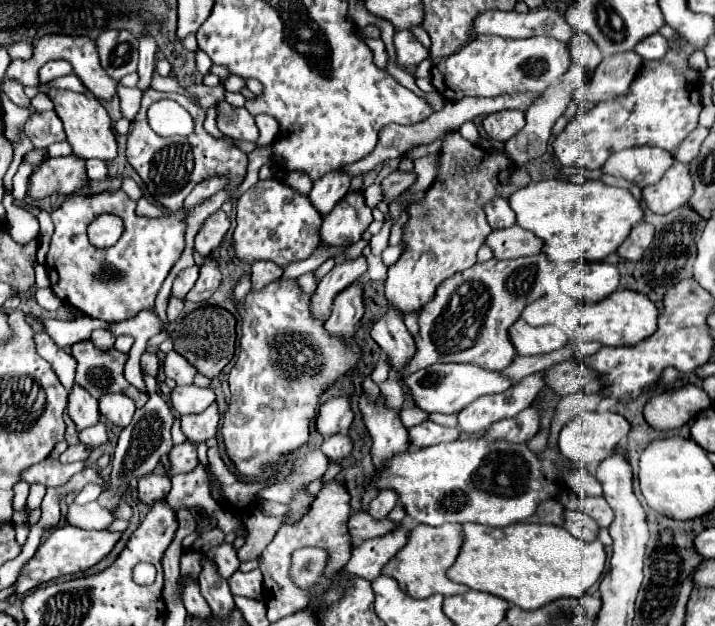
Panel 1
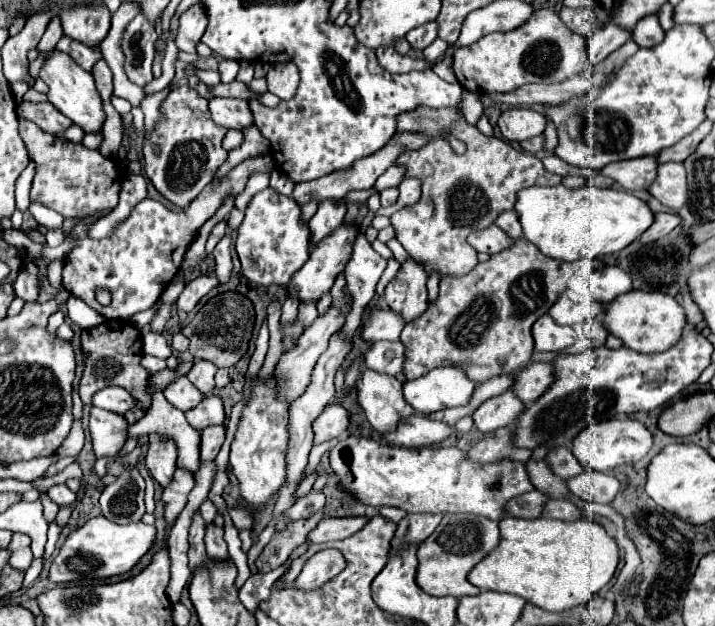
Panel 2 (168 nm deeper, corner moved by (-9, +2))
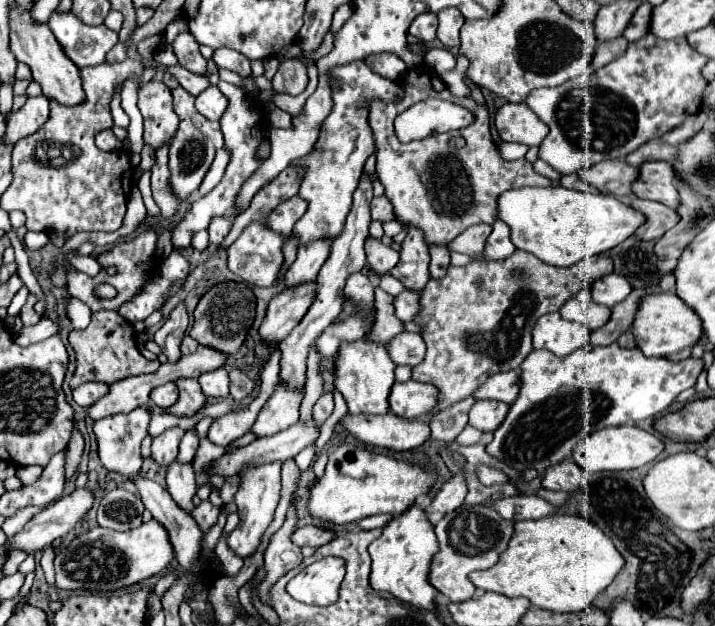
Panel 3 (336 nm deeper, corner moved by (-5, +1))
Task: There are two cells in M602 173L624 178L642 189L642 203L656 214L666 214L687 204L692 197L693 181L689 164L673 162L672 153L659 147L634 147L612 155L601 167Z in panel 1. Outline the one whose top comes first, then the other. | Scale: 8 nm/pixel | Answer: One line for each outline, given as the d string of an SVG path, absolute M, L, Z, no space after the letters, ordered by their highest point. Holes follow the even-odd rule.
M634 147L612 155L602 173L624 178L638 187L657 183L673 164L672 153L659 147Z
M673 162L657 183L641 190L643 205L656 214L666 214L682 207L687 204L693 192L689 164Z

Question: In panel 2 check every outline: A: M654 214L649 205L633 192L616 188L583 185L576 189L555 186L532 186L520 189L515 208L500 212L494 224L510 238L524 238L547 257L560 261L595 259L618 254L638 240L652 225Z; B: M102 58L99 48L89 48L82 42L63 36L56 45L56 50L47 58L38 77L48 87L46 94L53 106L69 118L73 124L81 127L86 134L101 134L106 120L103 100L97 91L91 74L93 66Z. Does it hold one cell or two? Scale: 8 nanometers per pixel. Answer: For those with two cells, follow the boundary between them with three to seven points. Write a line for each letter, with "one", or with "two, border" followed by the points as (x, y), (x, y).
A: two, border (514, 209), (521, 225), (522, 237)
B: two, border (56, 50), (59, 49), (67, 53), (75, 62), (90, 72)

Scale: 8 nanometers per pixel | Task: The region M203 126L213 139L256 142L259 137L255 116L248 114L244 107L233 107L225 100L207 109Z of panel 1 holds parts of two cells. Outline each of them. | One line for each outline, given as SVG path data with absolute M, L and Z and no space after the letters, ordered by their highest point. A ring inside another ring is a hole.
M223 100L216 103L215 110L216 127L226 139L257 141L259 129L255 123L255 116L248 114L247 109L233 107Z
M215 106L210 107L206 111L206 119L204 120L203 126L206 132L211 135L213 139L226 139L225 135L216 127L216 110Z

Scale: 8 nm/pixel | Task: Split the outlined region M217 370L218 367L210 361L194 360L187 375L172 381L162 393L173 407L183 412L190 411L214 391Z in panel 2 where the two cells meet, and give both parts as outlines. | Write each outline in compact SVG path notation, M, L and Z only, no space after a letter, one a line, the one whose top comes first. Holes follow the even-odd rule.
M194 360L192 368L189 369L187 377L194 388L200 389L206 395L212 394L215 388L214 376L218 367L210 361Z
M182 376L172 381L170 385L167 385L162 390L162 393L169 404L183 412L197 407L197 404L201 403L202 398L206 396L206 393L190 384L187 376Z

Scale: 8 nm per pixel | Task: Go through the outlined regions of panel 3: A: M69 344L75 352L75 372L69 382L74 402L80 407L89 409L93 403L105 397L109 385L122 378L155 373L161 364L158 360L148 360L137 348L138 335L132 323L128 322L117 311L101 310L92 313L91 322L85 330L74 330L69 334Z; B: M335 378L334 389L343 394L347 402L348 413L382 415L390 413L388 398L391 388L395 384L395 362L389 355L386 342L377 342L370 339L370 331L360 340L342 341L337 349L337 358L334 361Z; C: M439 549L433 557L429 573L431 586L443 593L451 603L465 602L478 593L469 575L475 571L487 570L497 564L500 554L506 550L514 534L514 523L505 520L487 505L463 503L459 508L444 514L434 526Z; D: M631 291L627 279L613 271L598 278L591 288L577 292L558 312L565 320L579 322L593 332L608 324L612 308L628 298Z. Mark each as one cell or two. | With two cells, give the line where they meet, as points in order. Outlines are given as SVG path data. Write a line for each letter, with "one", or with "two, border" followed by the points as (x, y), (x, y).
A: two, border (108, 385), (102, 381), (85, 381), (72, 388)
B: one
C: one
D: two, border (591, 288), (592, 298), (611, 309)

